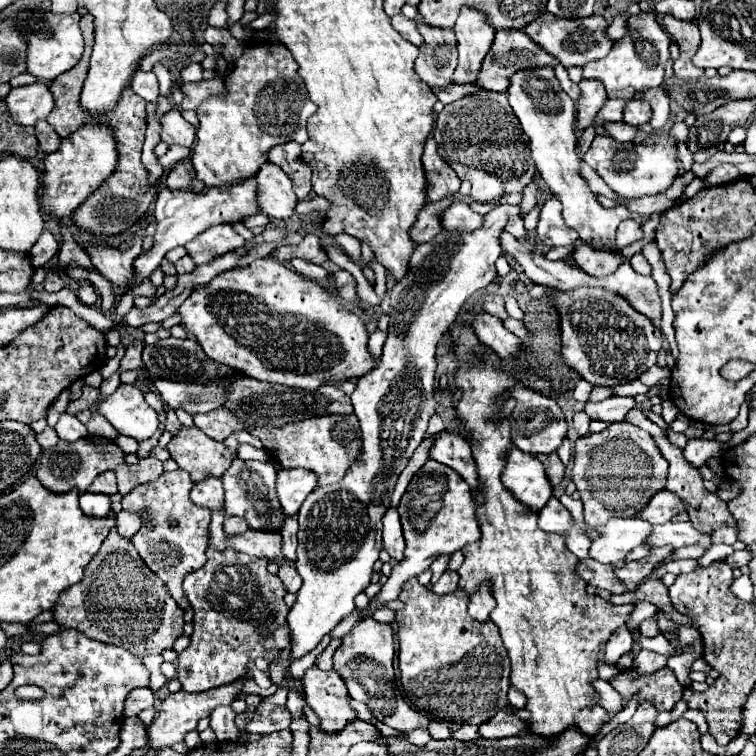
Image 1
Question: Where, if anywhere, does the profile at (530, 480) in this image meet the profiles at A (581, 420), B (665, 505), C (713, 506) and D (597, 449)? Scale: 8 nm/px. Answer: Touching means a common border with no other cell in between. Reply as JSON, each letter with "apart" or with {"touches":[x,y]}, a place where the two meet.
{"A":"apart","B":"apart","C":"apart","D":"apart"}

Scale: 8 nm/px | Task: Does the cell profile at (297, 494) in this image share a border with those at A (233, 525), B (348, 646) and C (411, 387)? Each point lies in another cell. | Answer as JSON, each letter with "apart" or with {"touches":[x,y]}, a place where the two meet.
{"A":"apart","B":"apart","C":{"touches":[304,500]}}

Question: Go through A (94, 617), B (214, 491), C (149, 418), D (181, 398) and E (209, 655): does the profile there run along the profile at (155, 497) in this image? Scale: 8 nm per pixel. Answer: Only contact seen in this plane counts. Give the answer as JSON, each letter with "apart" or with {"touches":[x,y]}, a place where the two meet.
{"A":{"touches":[156,575]},"B":{"touches":[195,503]},"C":"apart","D":"apart","E":{"touches":[190,572]}}

